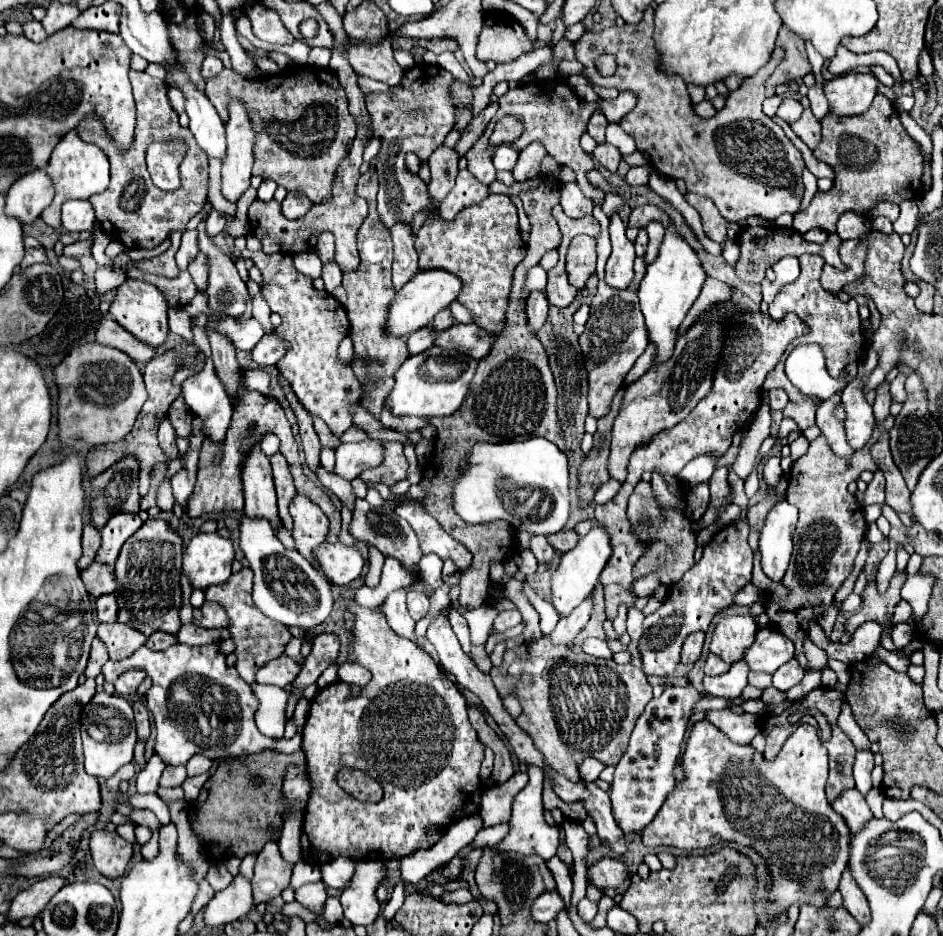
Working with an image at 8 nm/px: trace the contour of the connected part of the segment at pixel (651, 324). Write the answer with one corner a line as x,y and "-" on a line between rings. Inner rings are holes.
670,224
666,228
664,240
660,244
660,252
658,252
656,260
652,264
648,264
646,276
642,278
640,288
638,288
640,308
642,308
642,314
646,318
648,336
658,346
656,364
664,362
670,356
670,352
674,350
674,340
676,340
678,326
682,324
684,316
688,314
692,302
698,298
706,278
708,276
702,268
702,262
700,262
698,254
684,240
684,236
678,232
678,228
674,224

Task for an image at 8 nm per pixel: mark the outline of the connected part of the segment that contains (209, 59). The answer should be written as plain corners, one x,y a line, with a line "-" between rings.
206,56
204,64
202,64
202,76
204,76
204,80
208,80
210,76
218,76
220,70
222,70
220,58
216,58
216,56

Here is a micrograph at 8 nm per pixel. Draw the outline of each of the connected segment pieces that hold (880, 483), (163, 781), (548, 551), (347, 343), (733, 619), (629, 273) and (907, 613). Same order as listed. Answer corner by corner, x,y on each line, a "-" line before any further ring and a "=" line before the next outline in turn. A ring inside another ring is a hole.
878,470
874,472
874,480
868,484
866,490
866,504
876,504
884,502
884,472
=
186,766
164,768
162,778
160,778
160,786
164,786
164,788
176,788
176,786
182,786
184,780
186,780
=
532,536
530,548
532,548
532,552
534,552
534,556
536,556
538,562
550,564
554,560
554,556
556,556
556,550
548,544
546,536
=
348,336
348,338
344,338
344,340
340,342
340,346
338,346
338,360
350,364
350,362
352,362
352,354
354,354
354,348
352,348
352,340
350,340
350,336
=
746,614
724,616
714,628
710,652
718,654
728,664
734,664
742,658
742,652
754,642
756,620
=
614,212
610,216
610,238
612,254
606,262
606,282
614,288
626,288
634,280
634,244
626,238
620,216
=
900,600
900,602
896,604
894,614
892,614
892,620
890,620
890,624
886,624
886,628
894,628
894,626
900,624
900,622
908,622
910,616
912,616
912,608
910,608
910,604
908,604
906,600

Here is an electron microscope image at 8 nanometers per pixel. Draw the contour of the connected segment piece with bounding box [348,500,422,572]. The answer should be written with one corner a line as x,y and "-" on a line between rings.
356,500
348,532
356,540
360,540
360,542
376,546
384,556
392,556
392,558
400,560
408,570
418,572
418,560
422,558
422,552
418,548
418,538
416,538
414,530
410,528
410,524
406,524
406,520
402,520
400,516
396,516
396,512
394,512
392,506
386,504
386,506
374,508
366,500

